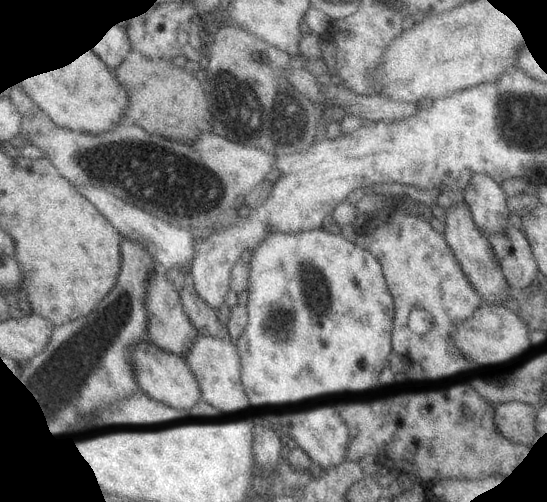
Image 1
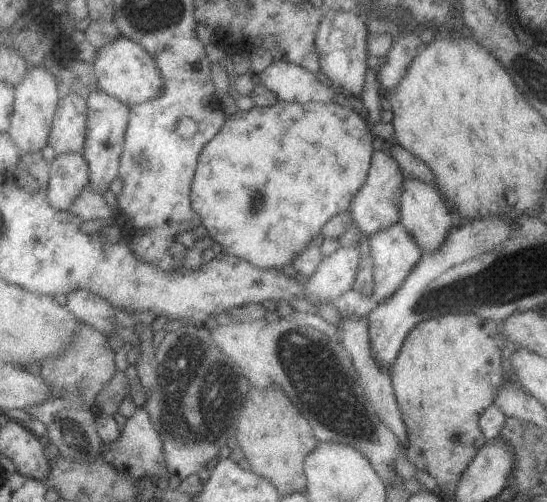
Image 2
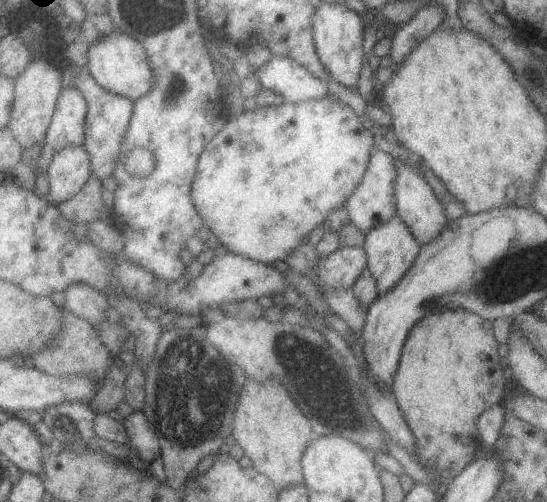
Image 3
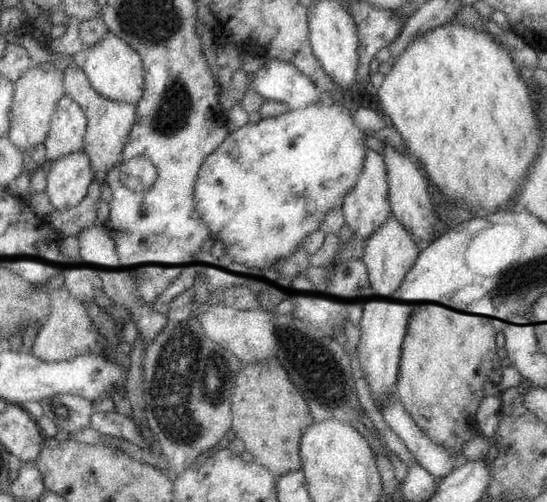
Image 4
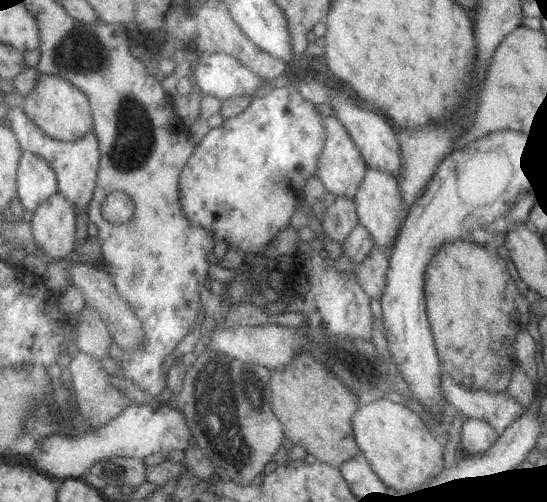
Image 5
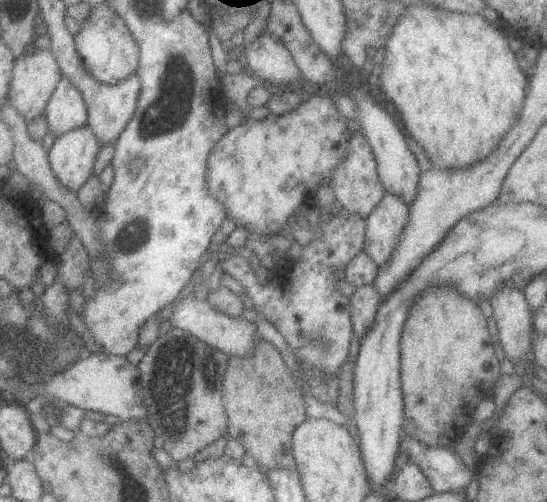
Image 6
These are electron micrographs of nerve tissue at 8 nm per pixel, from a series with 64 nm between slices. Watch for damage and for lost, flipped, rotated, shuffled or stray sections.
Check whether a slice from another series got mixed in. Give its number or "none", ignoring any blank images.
none

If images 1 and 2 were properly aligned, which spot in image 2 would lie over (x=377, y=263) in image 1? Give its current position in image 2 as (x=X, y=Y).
(x=191, y=193)

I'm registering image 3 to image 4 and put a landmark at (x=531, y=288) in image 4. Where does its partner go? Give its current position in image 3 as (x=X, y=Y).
(x=531, y=282)

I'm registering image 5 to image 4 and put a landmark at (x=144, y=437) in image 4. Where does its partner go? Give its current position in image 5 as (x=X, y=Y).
(x=206, y=472)

